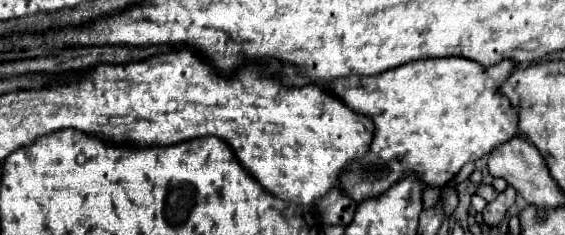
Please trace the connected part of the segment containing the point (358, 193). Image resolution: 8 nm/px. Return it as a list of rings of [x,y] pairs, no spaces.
[[[449,56],[409,62],[377,76],[345,76],[341,80],[333,80],[329,86],[335,96],[339,96],[355,112],[365,114],[375,122],[375,136],[369,152],[345,168],[339,186],[345,188],[345,192],[353,196],[357,204],[365,198],[383,194],[385,188],[389,188],[407,172],[415,172],[425,182],[425,186],[445,186],[463,168],[463,164],[479,160],[497,148],[497,144],[503,144],[517,134],[519,112],[501,94],[503,82],[513,74],[515,68],[517,64],[513,64],[513,60],[503,60],[501,64],[483,68],[473,60]]]

